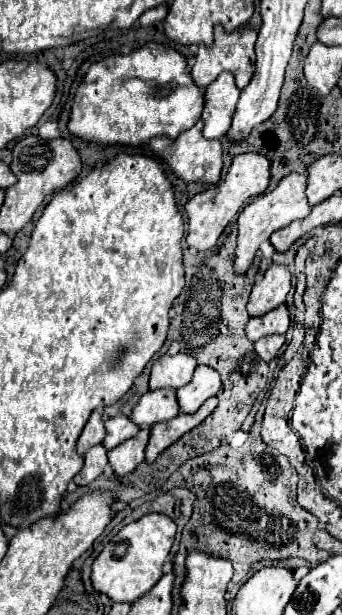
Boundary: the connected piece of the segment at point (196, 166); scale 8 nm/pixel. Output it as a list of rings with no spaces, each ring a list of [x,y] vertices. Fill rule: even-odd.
[[[199,120],[193,128],[189,128],[187,132],[181,132],[175,140],[155,138],[151,142],[151,146],[153,146],[155,156],[161,158],[163,162],[167,162],[177,178],[183,178],[185,182],[217,184],[219,176],[221,176],[221,168],[223,168],[223,160],[221,160],[223,148],[221,148],[219,140],[207,140],[207,138],[203,138],[201,130],[203,130],[203,122]]]

